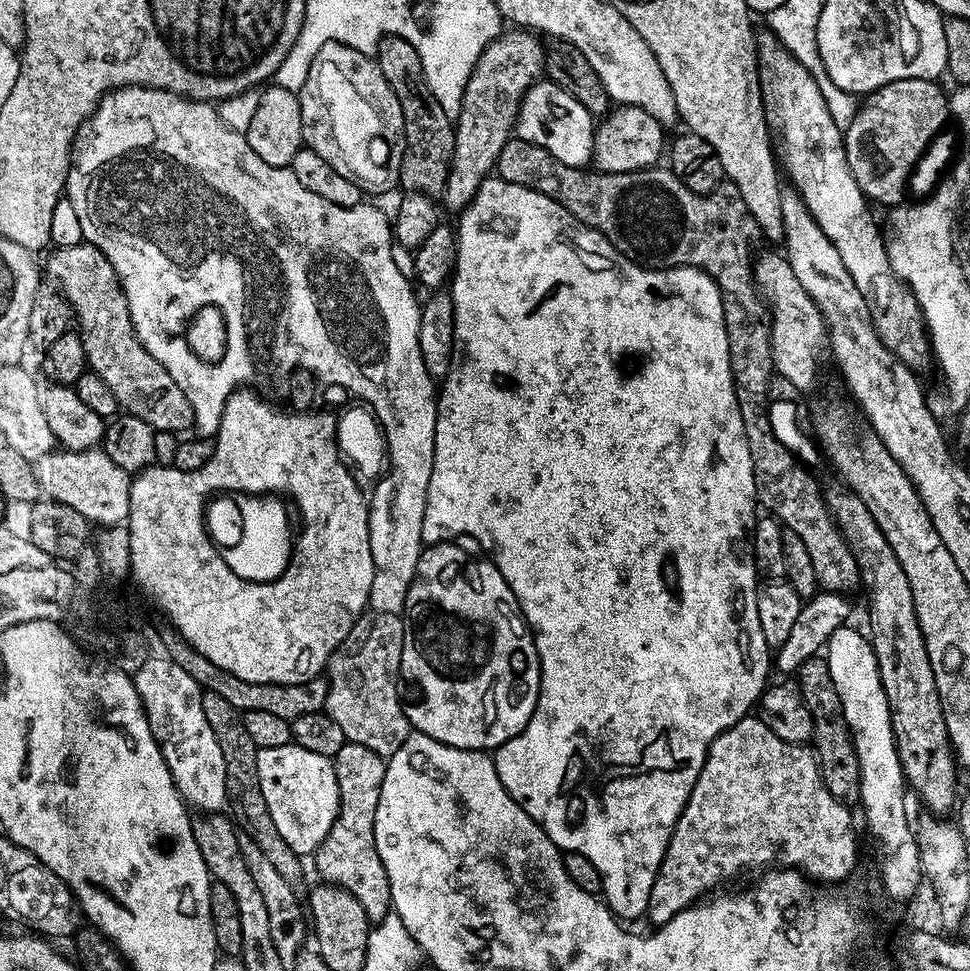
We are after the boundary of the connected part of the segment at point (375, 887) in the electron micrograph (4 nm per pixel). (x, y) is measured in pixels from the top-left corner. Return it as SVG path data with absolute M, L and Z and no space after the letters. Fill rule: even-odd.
M346 743L342 750L338 750L334 763L340 809L334 826L330 826L330 834L326 834L319 850L314 853L319 879L354 894L354 898L362 902L362 910L366 910L369 921L379 922L389 915L392 906L386 866L382 866L382 858L378 858L378 850L374 846L374 810L378 810L378 794L386 760L374 750L366 750L366 746Z

